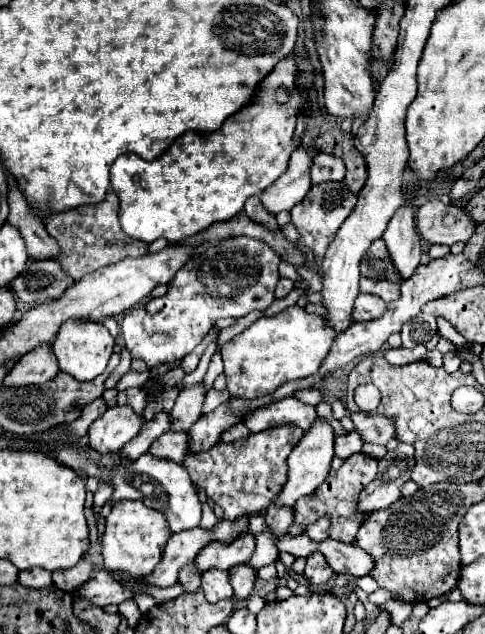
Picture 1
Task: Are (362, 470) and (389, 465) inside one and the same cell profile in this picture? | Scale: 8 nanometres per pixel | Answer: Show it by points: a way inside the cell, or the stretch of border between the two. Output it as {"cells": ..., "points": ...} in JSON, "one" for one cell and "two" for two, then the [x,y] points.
{"cells":"two","points":[[367,516],[361,515],[357,511],[357,503],[361,491],[378,475],[378,460]]}

